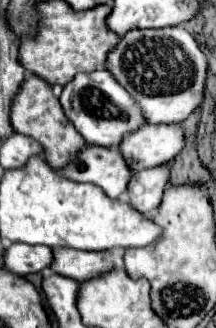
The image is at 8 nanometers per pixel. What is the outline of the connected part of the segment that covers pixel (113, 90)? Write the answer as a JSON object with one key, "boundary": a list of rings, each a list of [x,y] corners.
{"boundary":[[[108,70],[78,74],[64,86],[60,104],[76,130],[86,138],[88,144],[94,146],[120,146],[120,140],[126,134],[136,132],[146,122],[138,102],[116,82]]]}

